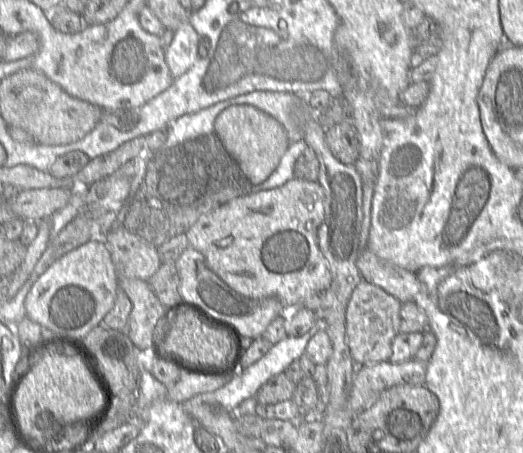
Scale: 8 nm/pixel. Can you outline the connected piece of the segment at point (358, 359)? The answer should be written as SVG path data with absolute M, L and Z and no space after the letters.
M365 280L354 289L346 307L346 333L351 356L357 366L390 361L392 342L399 334L402 303L380 287Z

